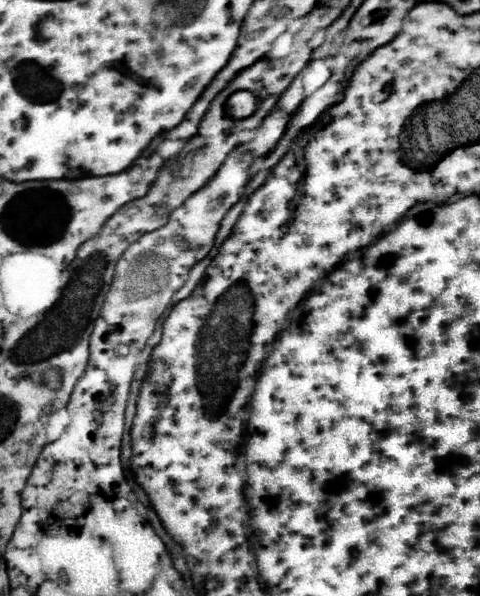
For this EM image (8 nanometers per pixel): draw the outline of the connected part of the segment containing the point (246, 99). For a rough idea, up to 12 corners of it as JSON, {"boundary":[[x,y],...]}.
{"boundary":[[247,90],[233,92],[225,102],[229,118],[251,116],[257,98]]}

